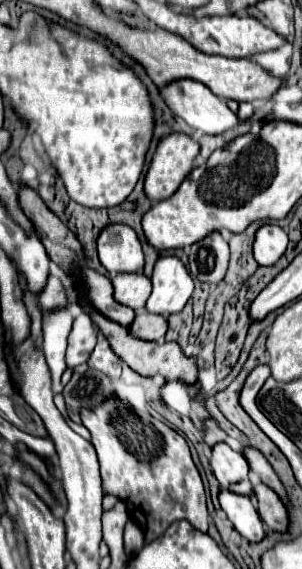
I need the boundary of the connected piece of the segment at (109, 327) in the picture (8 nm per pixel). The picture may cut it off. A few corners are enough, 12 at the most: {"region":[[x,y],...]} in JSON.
{"region":[[82,307],[112,351],[144,377],[194,385],[198,361],[174,341],[142,341]]}

